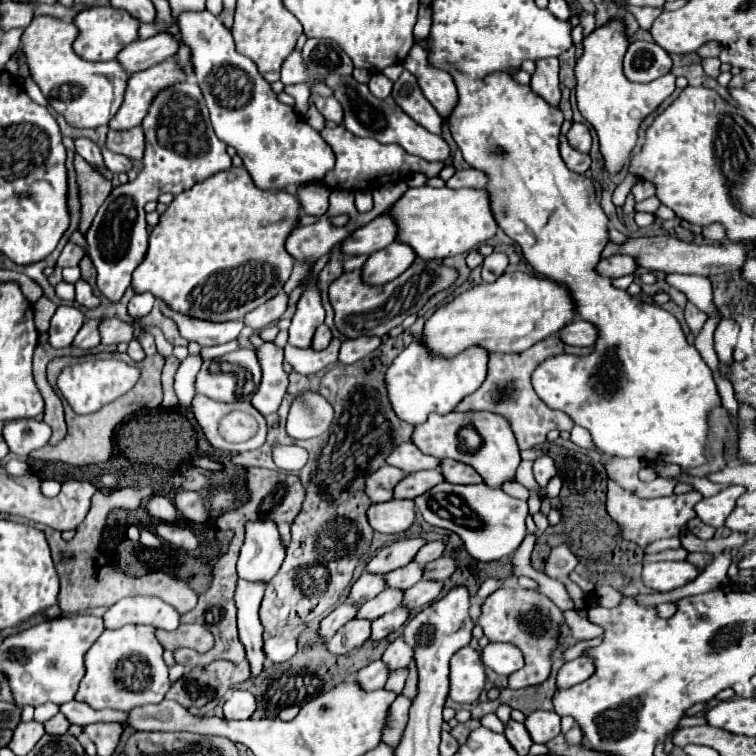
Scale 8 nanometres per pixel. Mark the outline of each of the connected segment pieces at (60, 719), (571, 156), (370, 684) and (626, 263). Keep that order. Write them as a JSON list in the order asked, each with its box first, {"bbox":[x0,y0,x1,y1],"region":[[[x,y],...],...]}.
[{"bbox":[44,712,70,734],"region":[[[60,712],[54,718],[50,718],[50,720],[44,722],[44,728],[46,728],[48,734],[64,734],[68,730],[68,726],[70,726],[70,722]]]},{"bbox":[560,138,590,174],"region":[[[560,138],[560,154],[566,162],[566,166],[572,170],[572,172],[578,172],[578,174],[584,174],[588,168],[590,168],[590,156],[588,154],[580,154],[578,150],[572,150],[566,142],[566,138]]]},{"bbox":[356,660,388,690],"region":[[[376,660],[376,662],[368,664],[366,668],[362,668],[356,674],[356,680],[360,682],[360,686],[364,690],[376,690],[376,688],[380,688],[380,686],[386,684],[386,680],[388,680],[388,668],[384,666],[382,660]]]},{"bbox":[596,256,636,278],"region":[[[610,256],[606,260],[600,260],[598,266],[596,266],[596,272],[606,276],[606,278],[620,278],[620,276],[626,276],[626,274],[632,274],[636,270],[636,262],[634,258],[630,256]]]}]

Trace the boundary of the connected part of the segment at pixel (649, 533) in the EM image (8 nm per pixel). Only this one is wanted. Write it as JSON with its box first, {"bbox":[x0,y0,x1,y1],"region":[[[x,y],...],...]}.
{"bbox":[606,478,702,550],"region":[[[608,478],[608,492],[606,492],[606,512],[612,518],[612,522],[620,528],[620,534],[624,540],[638,544],[642,550],[662,538],[674,538],[680,536],[680,530],[688,526],[688,522],[692,518],[696,518],[694,514],[694,504],[702,500],[702,494],[692,490],[686,494],[672,494],[672,496],[664,496],[664,498],[640,498],[636,496],[636,492],[622,488],[616,480]]]}

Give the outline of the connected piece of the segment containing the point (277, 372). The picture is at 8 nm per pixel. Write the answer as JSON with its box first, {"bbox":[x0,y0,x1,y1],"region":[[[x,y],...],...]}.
{"bbox":[252,342,288,416],"region":[[[274,342],[262,344],[256,348],[256,354],[262,364],[262,384],[252,396],[252,404],[262,416],[268,416],[278,410],[282,396],[286,394],[288,376],[282,370],[282,348],[276,348]]]}

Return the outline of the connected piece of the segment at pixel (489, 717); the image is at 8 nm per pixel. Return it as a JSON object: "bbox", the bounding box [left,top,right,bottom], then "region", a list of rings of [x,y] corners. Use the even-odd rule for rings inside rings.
{"bbox":[480,712,505,733],"region":[[[494,712],[486,714],[480,722],[482,722],[486,728],[490,728],[490,730],[494,730],[496,733],[503,733],[505,730],[505,725],[500,722],[500,718],[498,718]]]}

